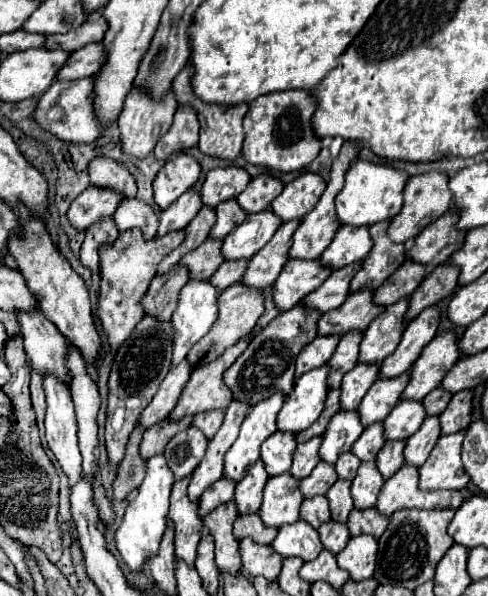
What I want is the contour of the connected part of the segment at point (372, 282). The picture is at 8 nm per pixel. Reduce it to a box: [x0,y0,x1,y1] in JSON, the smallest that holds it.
[351,219,405,293]

